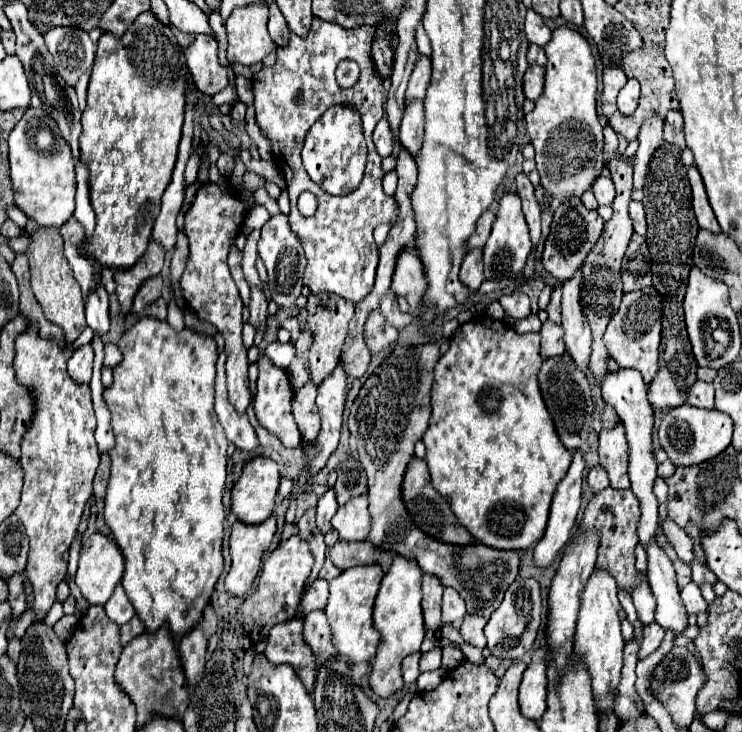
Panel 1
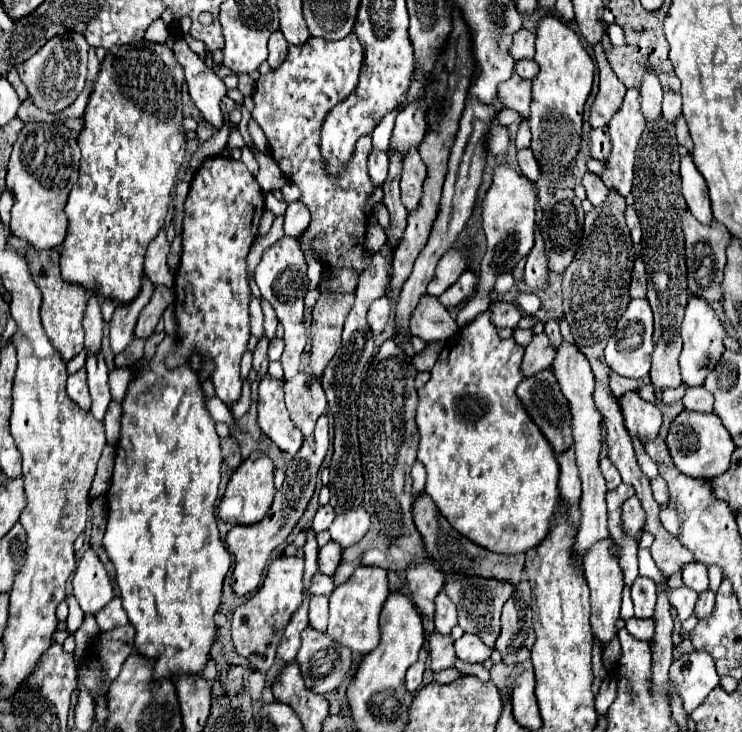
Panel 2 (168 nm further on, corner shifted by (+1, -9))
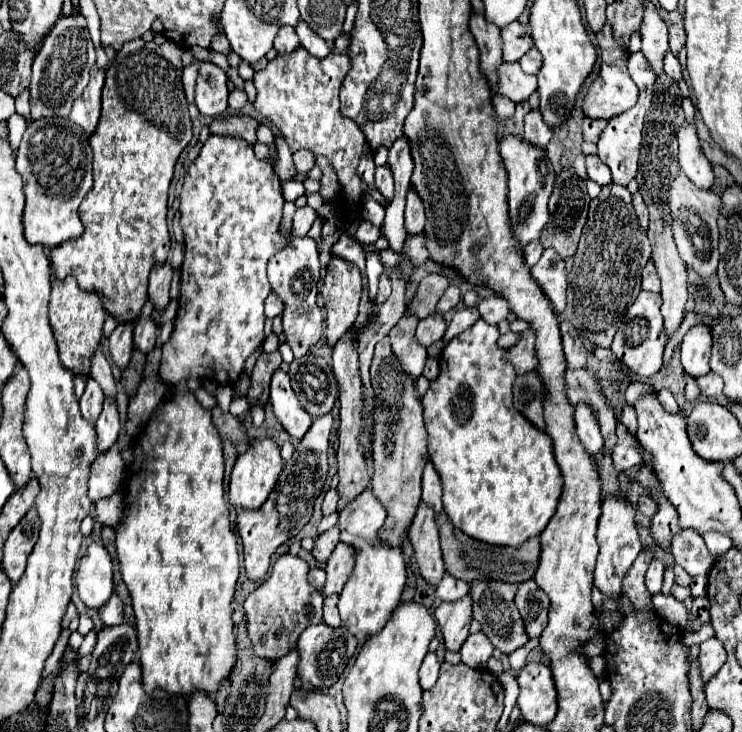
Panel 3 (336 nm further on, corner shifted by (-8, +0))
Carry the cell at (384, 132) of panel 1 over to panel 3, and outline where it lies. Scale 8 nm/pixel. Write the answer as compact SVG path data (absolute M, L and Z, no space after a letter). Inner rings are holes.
M379 166L375 170L375 188L383 194L387 202L393 200L393 174L389 174L387 166Z

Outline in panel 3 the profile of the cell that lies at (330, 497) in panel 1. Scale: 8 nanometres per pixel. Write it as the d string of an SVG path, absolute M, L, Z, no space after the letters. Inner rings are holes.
M329 490L325 494L325 500L322 503L322 512L323 514L333 514L337 513L337 490Z

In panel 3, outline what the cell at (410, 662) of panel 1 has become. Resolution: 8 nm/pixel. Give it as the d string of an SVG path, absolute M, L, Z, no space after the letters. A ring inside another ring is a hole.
M429 652L421 664L421 670L419 670L419 680L421 680L421 688L423 690L429 690L431 686L435 686L437 682L437 676L439 676L439 660L433 652Z

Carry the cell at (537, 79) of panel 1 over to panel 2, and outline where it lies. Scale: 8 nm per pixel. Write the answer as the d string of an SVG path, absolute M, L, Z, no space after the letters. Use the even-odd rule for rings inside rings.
M514 73L508 81L500 83L498 95L508 109L518 111L524 119L528 117L530 101L532 101L532 81L522 79L518 73Z

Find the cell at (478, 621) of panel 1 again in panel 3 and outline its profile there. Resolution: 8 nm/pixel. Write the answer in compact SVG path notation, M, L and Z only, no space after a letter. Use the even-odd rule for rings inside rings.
M477 632L477 634L469 634L459 654L465 666L473 670L485 670L491 652L493 652L493 644L489 642L489 638L485 638L483 632Z

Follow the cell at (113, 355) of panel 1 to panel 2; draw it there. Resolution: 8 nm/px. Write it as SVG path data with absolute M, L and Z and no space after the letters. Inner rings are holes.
M114 367L110 371L110 393L114 401L122 401L124 393L128 389L130 381L130 369L128 367Z

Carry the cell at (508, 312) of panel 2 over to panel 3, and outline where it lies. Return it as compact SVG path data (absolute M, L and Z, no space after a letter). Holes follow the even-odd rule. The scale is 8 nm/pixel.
M487 296L477 304L477 310L487 324L499 324L507 318L509 304L501 296Z

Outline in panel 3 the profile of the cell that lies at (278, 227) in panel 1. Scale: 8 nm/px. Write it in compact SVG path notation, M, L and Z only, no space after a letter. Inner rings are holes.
M309 236L305 238L293 238L291 244L283 250L279 250L267 266L269 282L273 292L279 294L279 298L285 304L283 310L283 334L287 338L287 344L291 346L295 358L305 356L321 338L325 332L325 320L321 314L321 308L317 306L317 284L319 284L319 252L317 242Z

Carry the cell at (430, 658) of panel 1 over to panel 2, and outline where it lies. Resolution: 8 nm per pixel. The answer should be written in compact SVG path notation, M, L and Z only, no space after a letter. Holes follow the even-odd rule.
M432 633L430 635L430 671L438 673L442 669L448 669L454 665L454 641L450 635L440 635L440 633Z

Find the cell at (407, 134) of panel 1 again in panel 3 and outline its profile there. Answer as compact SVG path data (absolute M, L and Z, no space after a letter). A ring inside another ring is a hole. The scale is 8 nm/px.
M409 190L409 198L405 206L405 230L409 236L415 236L423 232L423 226L425 226L425 210L421 206L421 200L417 200L417 194Z

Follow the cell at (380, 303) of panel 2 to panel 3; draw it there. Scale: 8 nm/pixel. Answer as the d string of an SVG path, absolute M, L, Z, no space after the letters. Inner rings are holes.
M383 272L383 274L379 276L379 292L377 292L375 304L381 306L381 302L385 302L385 300L389 298L389 294L391 294L391 280L389 280L389 274Z

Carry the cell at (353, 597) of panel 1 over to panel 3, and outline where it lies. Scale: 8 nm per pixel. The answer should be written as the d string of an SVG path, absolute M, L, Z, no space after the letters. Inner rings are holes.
M367 488L361 496L357 496L353 502L349 502L341 512L339 512L339 540L343 544L353 546L355 550L355 566L353 572L341 592L339 598L339 614L343 620L343 626L351 632L365 632L369 636L377 634L379 630L383 630L383 626L387 624L389 616L393 614L393 610L399 604L401 592L405 588L405 580L407 580L407 572L405 572L405 562L401 556L401 548L393 548L379 538L379 530L385 522L385 508L381 506L381 502L375 498L375 494L371 492L371 488Z

